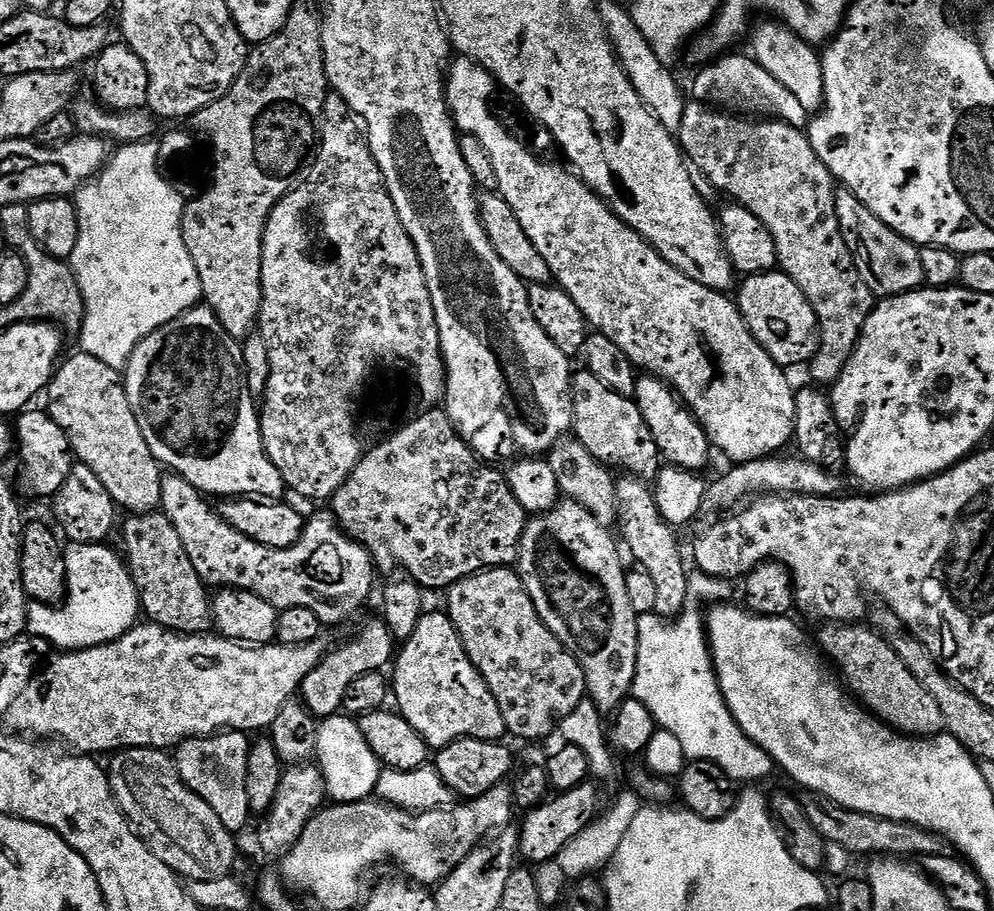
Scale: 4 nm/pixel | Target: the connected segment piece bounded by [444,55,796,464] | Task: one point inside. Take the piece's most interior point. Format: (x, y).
(692, 337)

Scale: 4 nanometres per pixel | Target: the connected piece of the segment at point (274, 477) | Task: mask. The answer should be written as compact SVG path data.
M197 306L188 312L183 312L177 320L162 326L154 334L150 334L136 347L134 354L128 359L127 368L123 369L122 379L124 389L130 398L130 410L134 410L134 418L138 418L138 426L142 429L142 438L146 438L146 446L150 446L150 454L159 460L161 465L168 464L175 475L181 476L190 486L194 486L205 497L220 496L219 498L263 498L268 502L276 502L286 492L286 485L282 474L278 474L278 466L270 462L270 458L264 449L262 434L260 433L260 413L258 411L257 397L253 396L246 370L244 369L244 350L241 341L235 340L232 335L218 322L218 318L207 306Z

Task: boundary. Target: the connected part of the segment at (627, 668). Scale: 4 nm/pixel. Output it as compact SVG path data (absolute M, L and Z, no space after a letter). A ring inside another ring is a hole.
M565 499L563 502L557 503L556 507L549 512L533 515L529 519L520 539L520 559L518 561L520 580L530 594L542 622L554 634L554 638L558 638L558 642L562 642L562 646L566 646L569 654L582 666L582 674L586 678L586 686L588 687L586 696L594 702L594 706L601 714L615 713L621 702L629 699L636 673L636 663L638 662L638 626L636 625L638 617L634 606L630 606L630 598L626 595L626 567L624 568L623 562L620 561L620 552L616 549L616 544L608 532L611 531L605 525L600 524L598 518L594 518L594 514L590 514L590 510L578 506L573 500Z

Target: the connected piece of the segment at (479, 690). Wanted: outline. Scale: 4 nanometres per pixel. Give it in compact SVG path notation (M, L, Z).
M425 611L424 617L418 622L414 634L410 634L408 640L403 641L398 655L394 660L396 668L396 680L391 681L390 688L394 693L394 704L400 715L422 734L429 749L439 750L455 740L474 738L475 740L503 741L506 736L502 710L498 710L498 702L494 702L494 694L486 686L482 674L470 662L466 650L460 641L458 630L452 624L443 611Z

